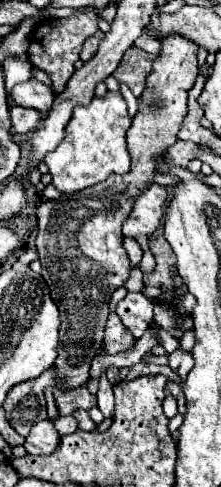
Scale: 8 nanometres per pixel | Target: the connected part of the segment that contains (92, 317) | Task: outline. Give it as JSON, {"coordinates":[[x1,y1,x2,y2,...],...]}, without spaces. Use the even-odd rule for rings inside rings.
{"coordinates":[[169,36,169,40,161,40,161,52,153,62,153,72,147,76,147,86,139,102,139,112,135,114,133,124,127,132,127,150,131,156,131,170,127,174,111,176,105,182,99,182,91,188,85,188,73,194,63,194,59,200,45,202,37,208,37,242,35,244,39,252,39,262,43,266,41,276,51,290,53,302,57,304,59,318,61,318,59,346,57,346,59,356,55,360,55,370,57,370,57,378,63,382,59,386,59,390,63,392,83,386,89,380,91,360,103,342,103,328,109,314,109,298,129,278,131,262,123,248,121,224,131,214,135,200,153,184,153,176,155,176,153,158,177,142,181,120,187,114,187,92,191,90,191,86,195,84,195,78,199,76,197,50,199,46,191,44,191,40,185,40,185,36],[153,100,163,102,163,106,153,106,151,104]]}

